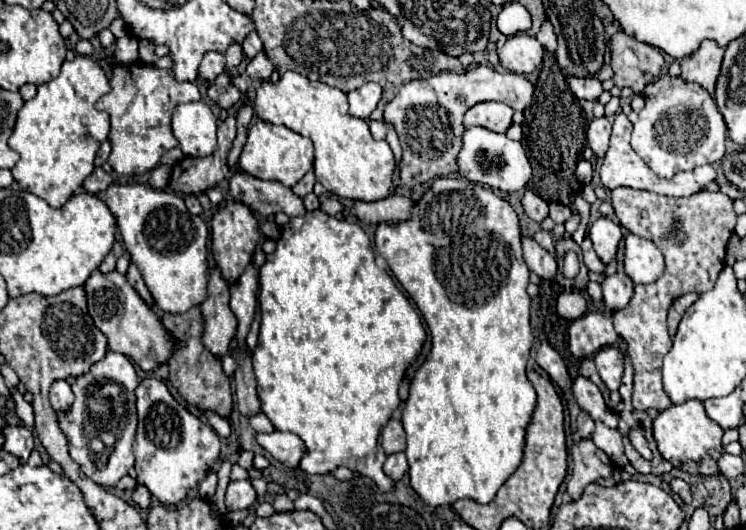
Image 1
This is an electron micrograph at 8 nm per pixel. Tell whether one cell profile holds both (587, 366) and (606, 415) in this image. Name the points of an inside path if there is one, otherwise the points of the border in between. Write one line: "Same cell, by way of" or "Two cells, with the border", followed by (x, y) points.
Two cells, with the border (579, 374), (582, 375), (582, 377), (586, 377), (587, 380), (593, 381), (599, 387), (601, 394), (603, 394), (603, 398), (605, 398), (606, 400)

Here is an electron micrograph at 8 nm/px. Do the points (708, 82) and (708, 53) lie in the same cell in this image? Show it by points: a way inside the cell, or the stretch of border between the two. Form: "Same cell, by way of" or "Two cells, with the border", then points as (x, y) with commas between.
Same cell, by way of (704, 68)

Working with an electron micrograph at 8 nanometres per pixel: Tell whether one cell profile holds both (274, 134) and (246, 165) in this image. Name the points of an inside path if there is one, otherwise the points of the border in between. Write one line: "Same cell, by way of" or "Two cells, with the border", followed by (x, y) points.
Same cell, by way of (266, 148)

